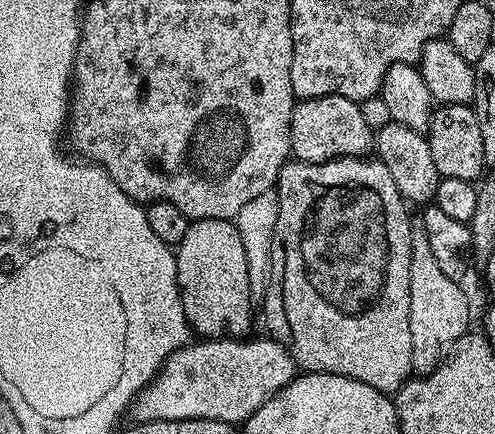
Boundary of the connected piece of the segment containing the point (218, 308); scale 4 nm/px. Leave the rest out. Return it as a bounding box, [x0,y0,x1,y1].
[175,218,251,339]

